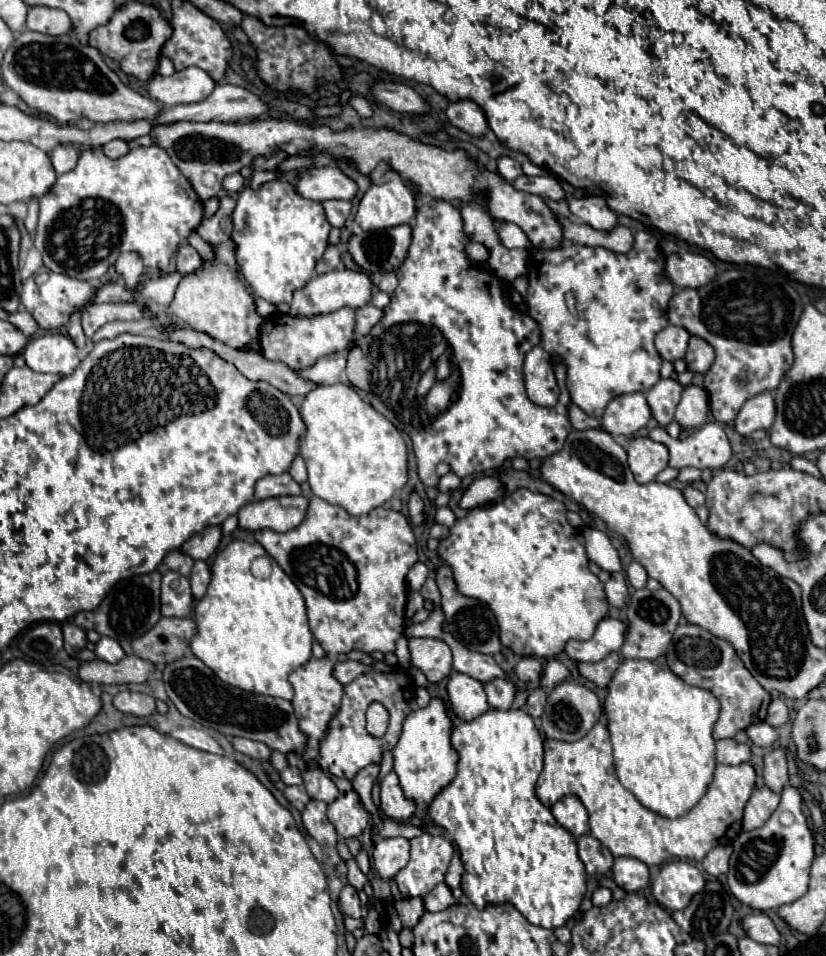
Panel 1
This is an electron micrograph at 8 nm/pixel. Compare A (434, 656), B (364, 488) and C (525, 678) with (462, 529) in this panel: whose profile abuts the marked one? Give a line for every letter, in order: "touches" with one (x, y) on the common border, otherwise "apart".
A: apart
B: apart
C: touches (530, 656)

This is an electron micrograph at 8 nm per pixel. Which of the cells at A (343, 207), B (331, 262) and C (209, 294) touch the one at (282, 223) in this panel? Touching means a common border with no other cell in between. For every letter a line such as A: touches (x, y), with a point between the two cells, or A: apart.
A: touches (325, 215)
B: touches (318, 259)
C: touches (236, 250)

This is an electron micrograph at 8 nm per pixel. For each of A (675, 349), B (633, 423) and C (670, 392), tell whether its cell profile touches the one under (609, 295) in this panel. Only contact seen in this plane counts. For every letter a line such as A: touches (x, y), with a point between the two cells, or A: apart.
A: touches (654, 343)
B: touches (618, 396)
C: touches (652, 385)

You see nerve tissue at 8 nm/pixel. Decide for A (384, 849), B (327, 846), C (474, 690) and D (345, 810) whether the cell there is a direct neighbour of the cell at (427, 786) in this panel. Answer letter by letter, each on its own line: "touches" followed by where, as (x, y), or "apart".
A: apart
B: apart
C: touches (448, 705)
D: apart

